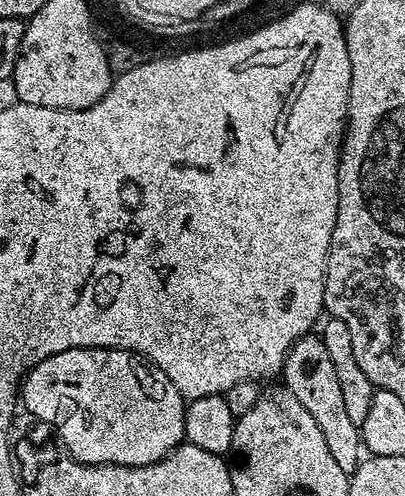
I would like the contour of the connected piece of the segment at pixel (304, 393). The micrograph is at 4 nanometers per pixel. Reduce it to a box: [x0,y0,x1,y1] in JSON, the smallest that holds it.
[283,336,362,474]

